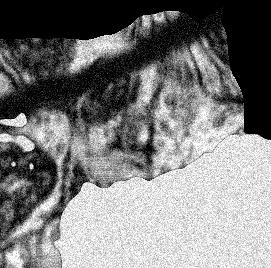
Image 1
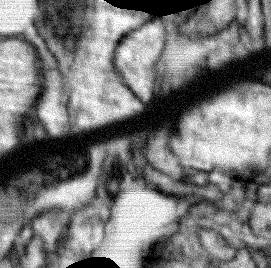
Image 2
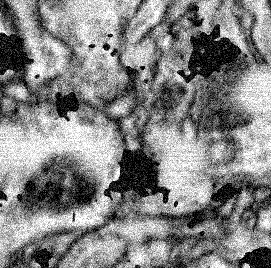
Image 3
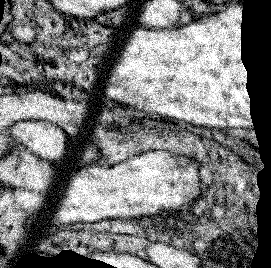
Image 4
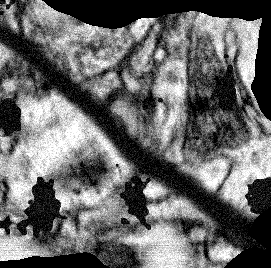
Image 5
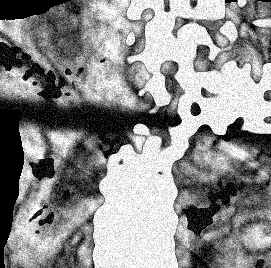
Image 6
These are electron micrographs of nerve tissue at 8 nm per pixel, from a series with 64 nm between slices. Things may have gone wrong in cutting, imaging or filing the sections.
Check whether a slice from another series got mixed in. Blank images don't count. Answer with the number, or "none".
4

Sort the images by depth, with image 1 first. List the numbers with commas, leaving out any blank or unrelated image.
1, 2, 6, 3, 5

